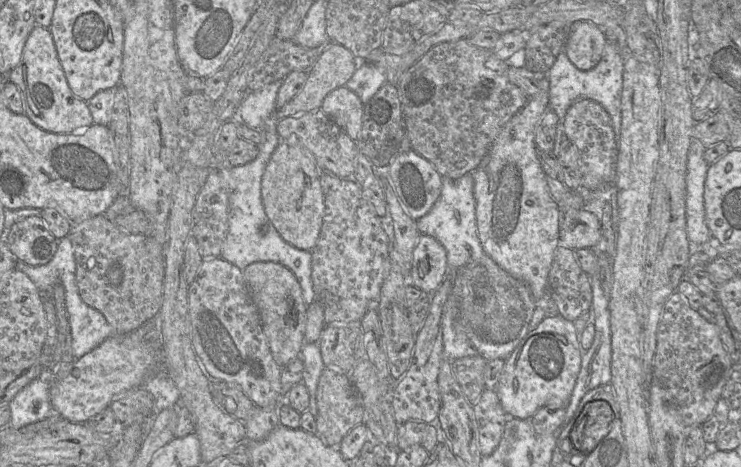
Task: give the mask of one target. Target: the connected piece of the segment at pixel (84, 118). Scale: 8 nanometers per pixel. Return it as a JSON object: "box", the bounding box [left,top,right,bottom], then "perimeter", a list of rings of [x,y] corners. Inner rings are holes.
{"box":[7,25,94,133],"perimeter":[[[39,25],[34,27],[27,38],[19,64],[7,75],[7,80],[18,87],[24,114],[42,130],[52,133],[74,133],[94,124],[87,102],[77,98],[68,86],[49,28]]]}

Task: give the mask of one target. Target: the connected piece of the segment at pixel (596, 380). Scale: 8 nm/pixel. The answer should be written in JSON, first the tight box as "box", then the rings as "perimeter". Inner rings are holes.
{"box":[561,275,612,426],"perimeter":[[[599,275],[589,277],[592,289],[592,312],[595,326],[595,336],[591,348],[582,353],[581,369],[572,391],[570,400],[567,404],[566,415],[561,426],[566,425],[574,416],[581,399],[590,391],[599,386],[610,384],[611,381],[611,363],[612,363],[612,345],[610,328],[610,299],[607,297],[601,287]]]}

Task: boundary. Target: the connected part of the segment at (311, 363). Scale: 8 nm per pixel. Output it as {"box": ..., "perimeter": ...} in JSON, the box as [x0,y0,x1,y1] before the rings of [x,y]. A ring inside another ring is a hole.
{"box":[300,343,325,418],"perimeter":[[[304,343],[300,352],[300,357],[304,364],[302,383],[306,386],[309,393],[308,411],[314,416],[314,418],[316,418],[316,392],[320,375],[325,367],[318,343]]]}

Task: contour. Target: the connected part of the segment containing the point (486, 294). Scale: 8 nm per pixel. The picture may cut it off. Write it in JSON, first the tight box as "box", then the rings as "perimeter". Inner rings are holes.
{"box":[416,173,537,362],"perimeter":[[[472,173],[458,179],[442,177],[438,200],[416,223],[420,234],[438,240],[447,253],[445,279],[450,280],[451,289],[443,309],[444,357],[454,361],[482,356],[489,362],[507,359],[530,332],[537,301],[526,283],[510,275],[484,252],[477,231],[473,189]]]}

